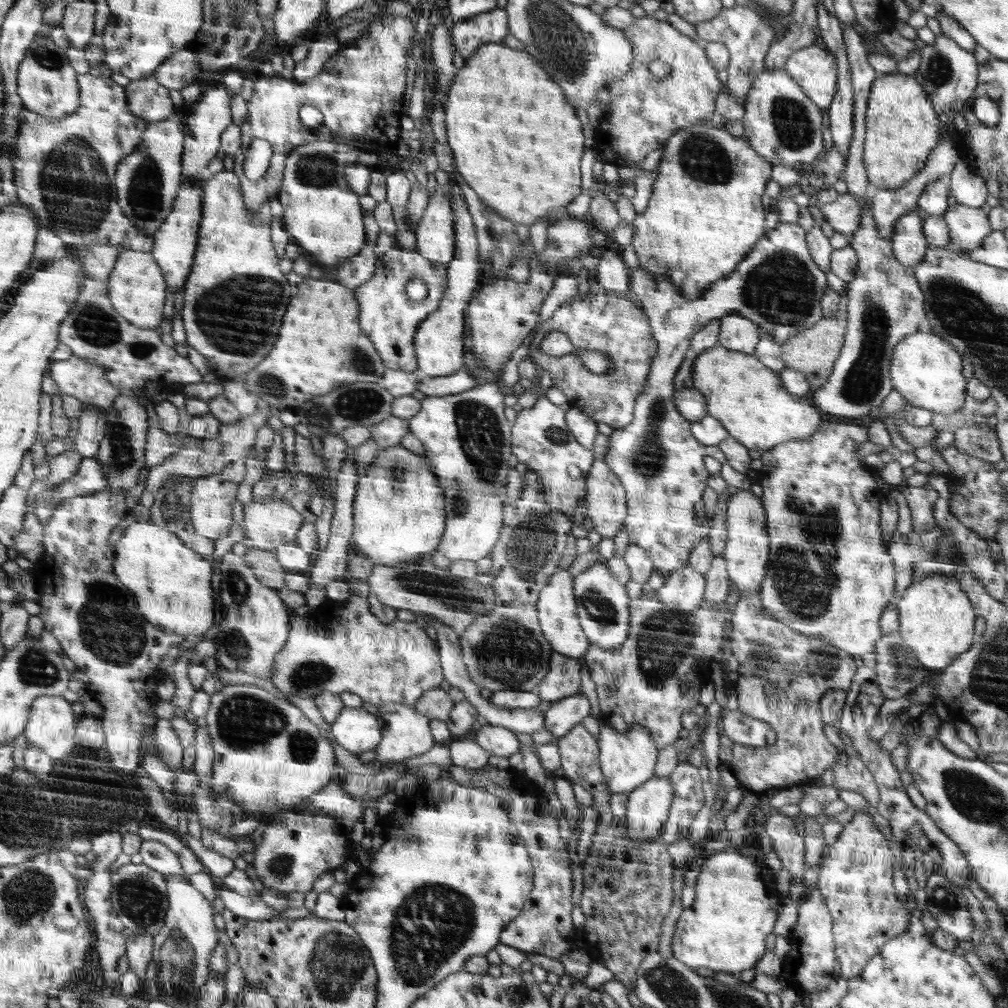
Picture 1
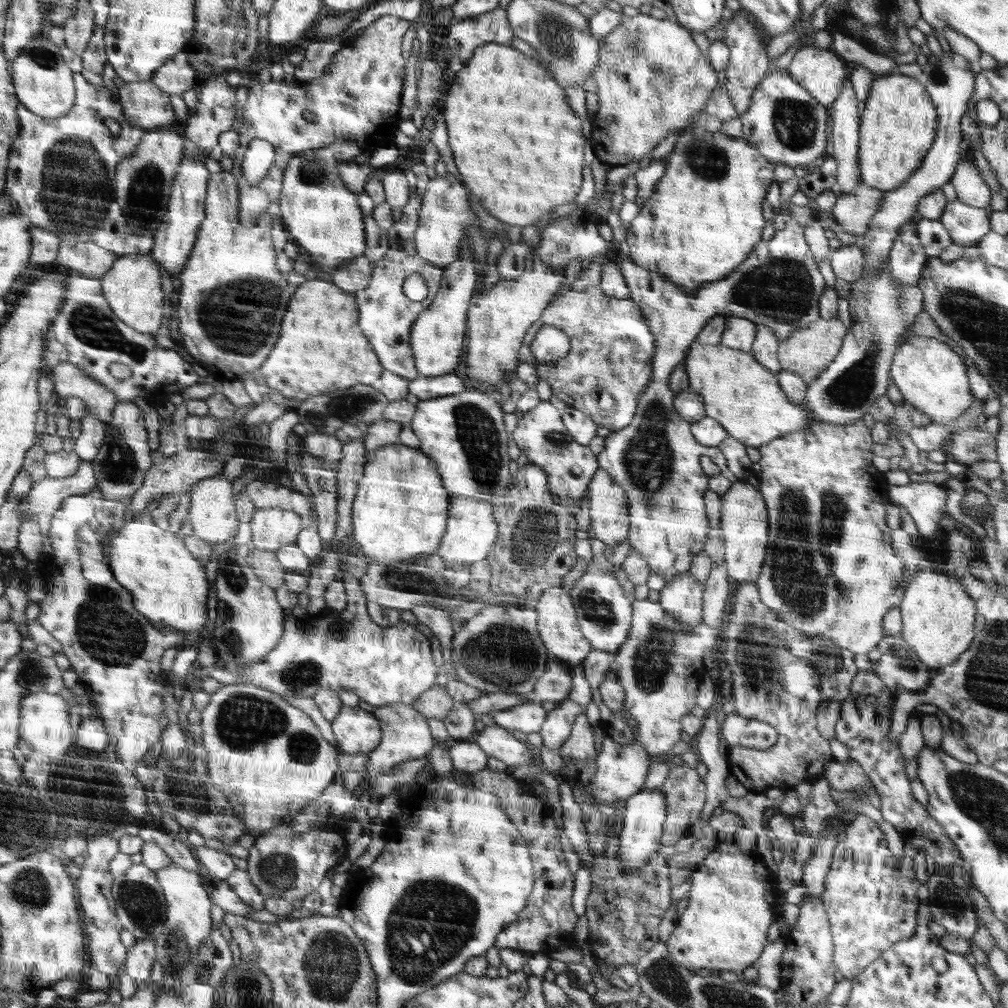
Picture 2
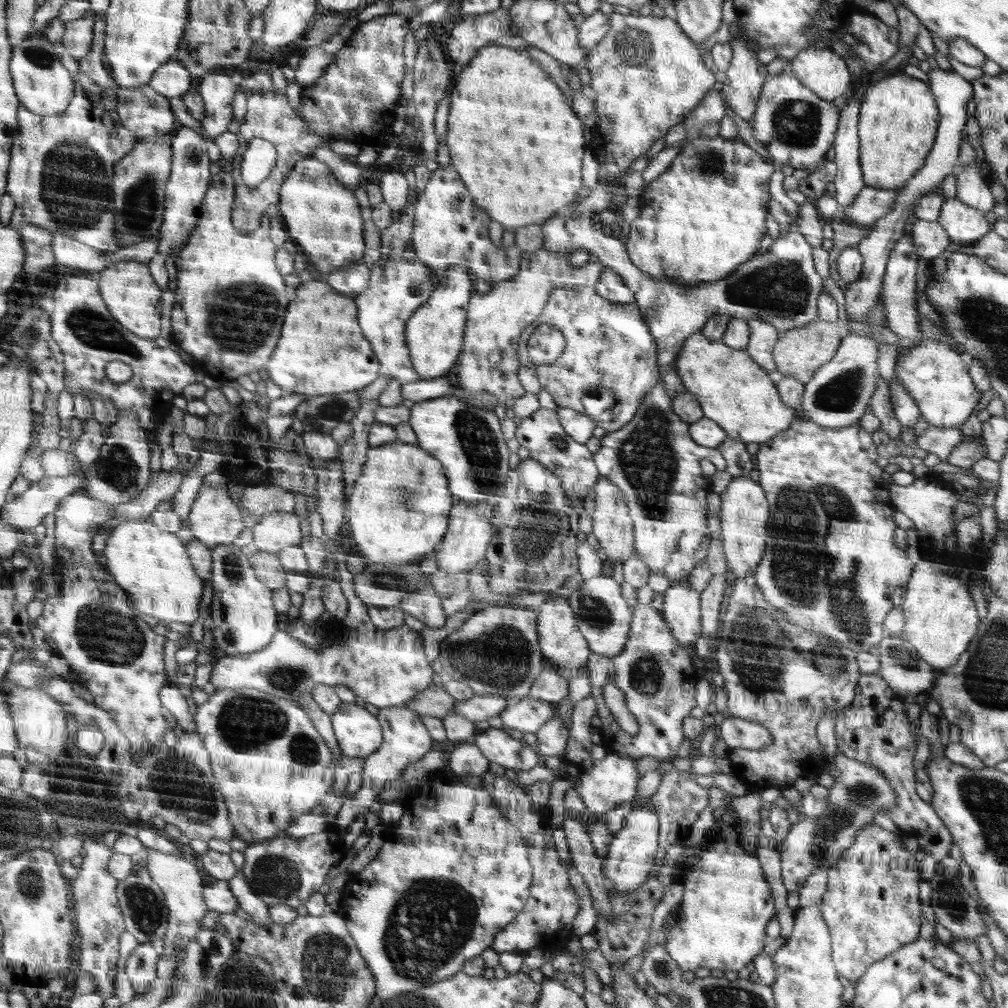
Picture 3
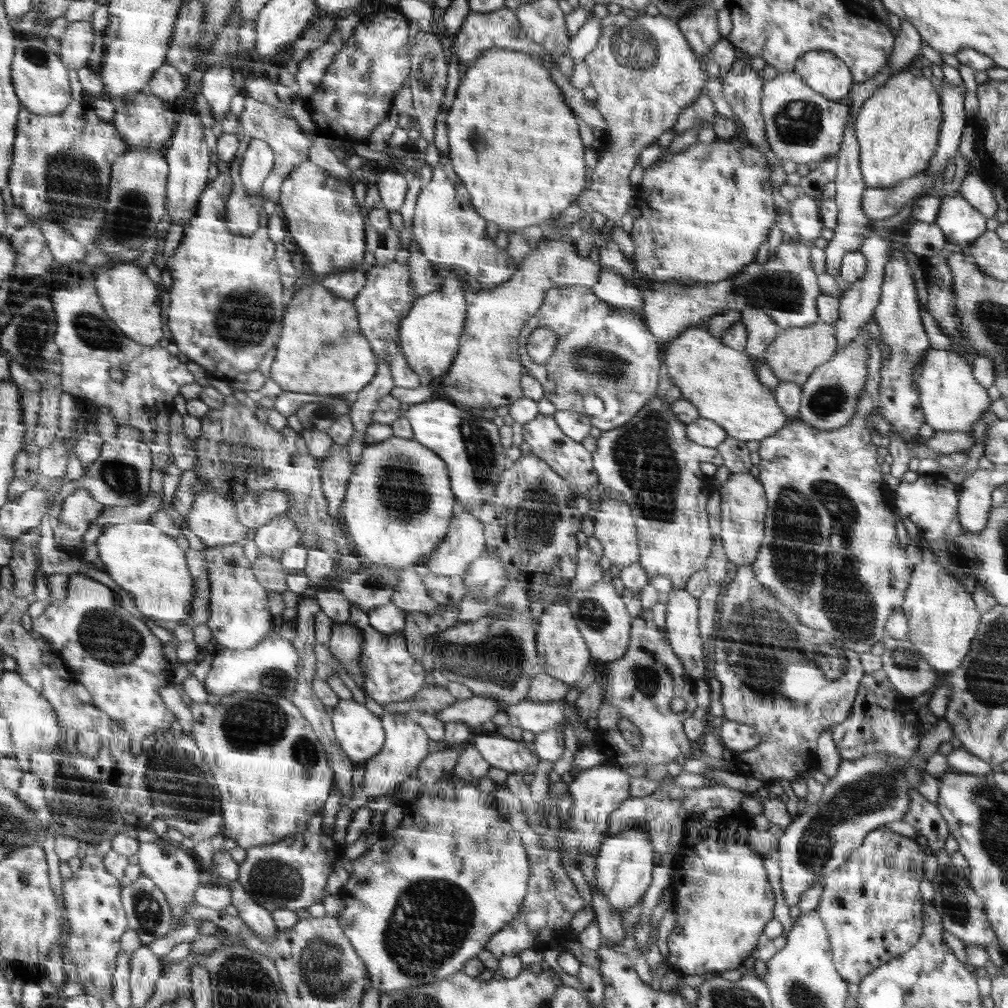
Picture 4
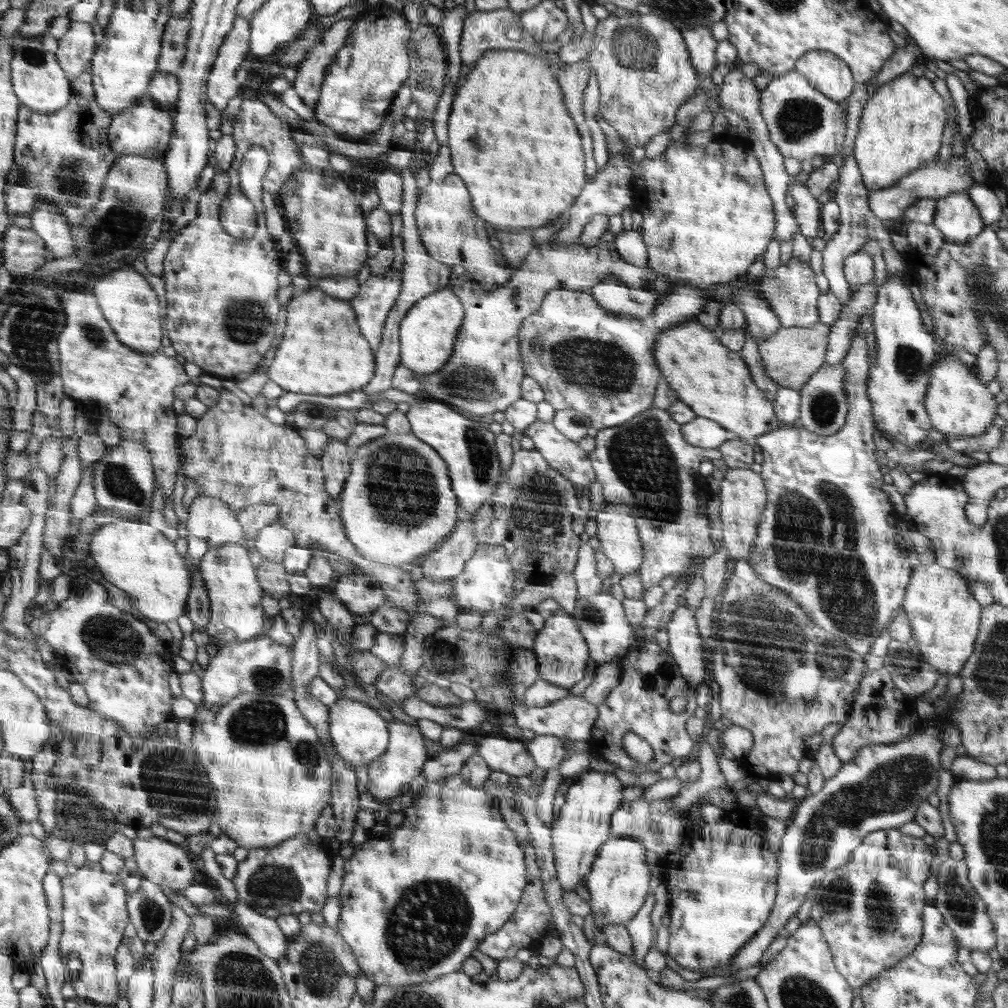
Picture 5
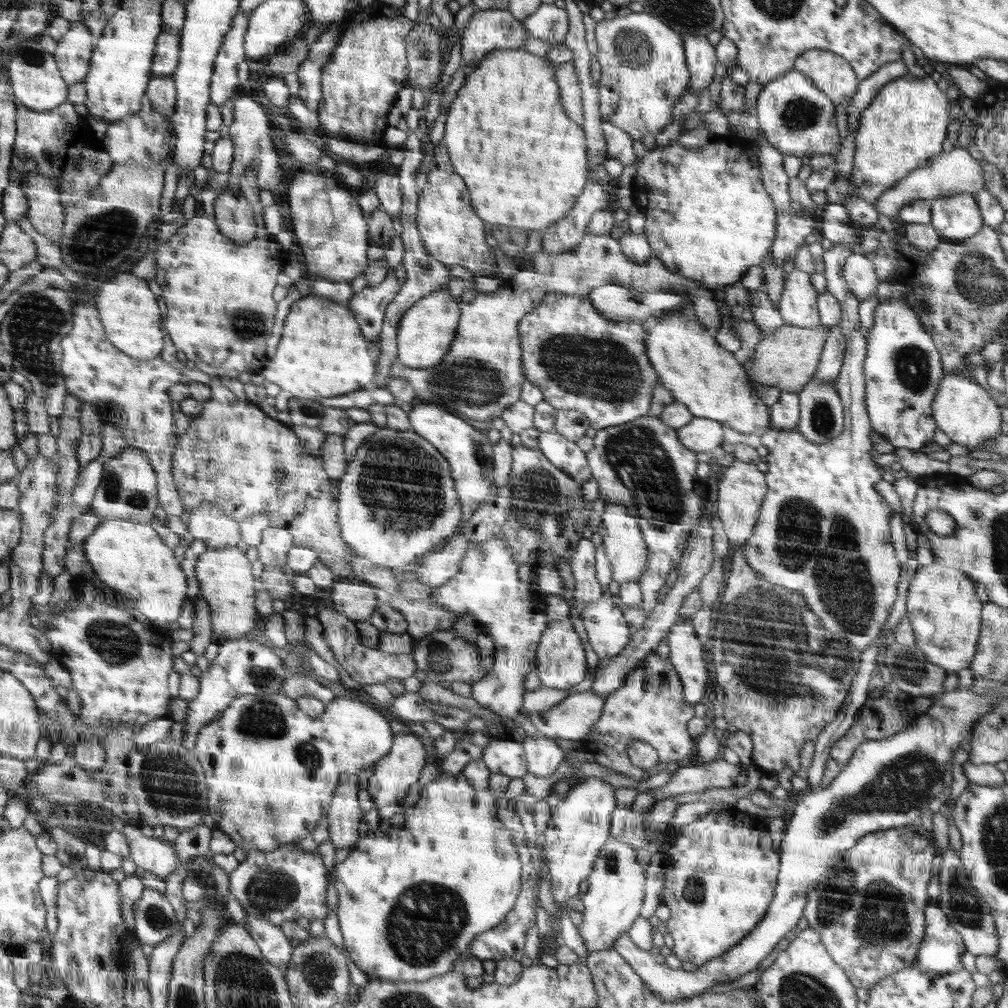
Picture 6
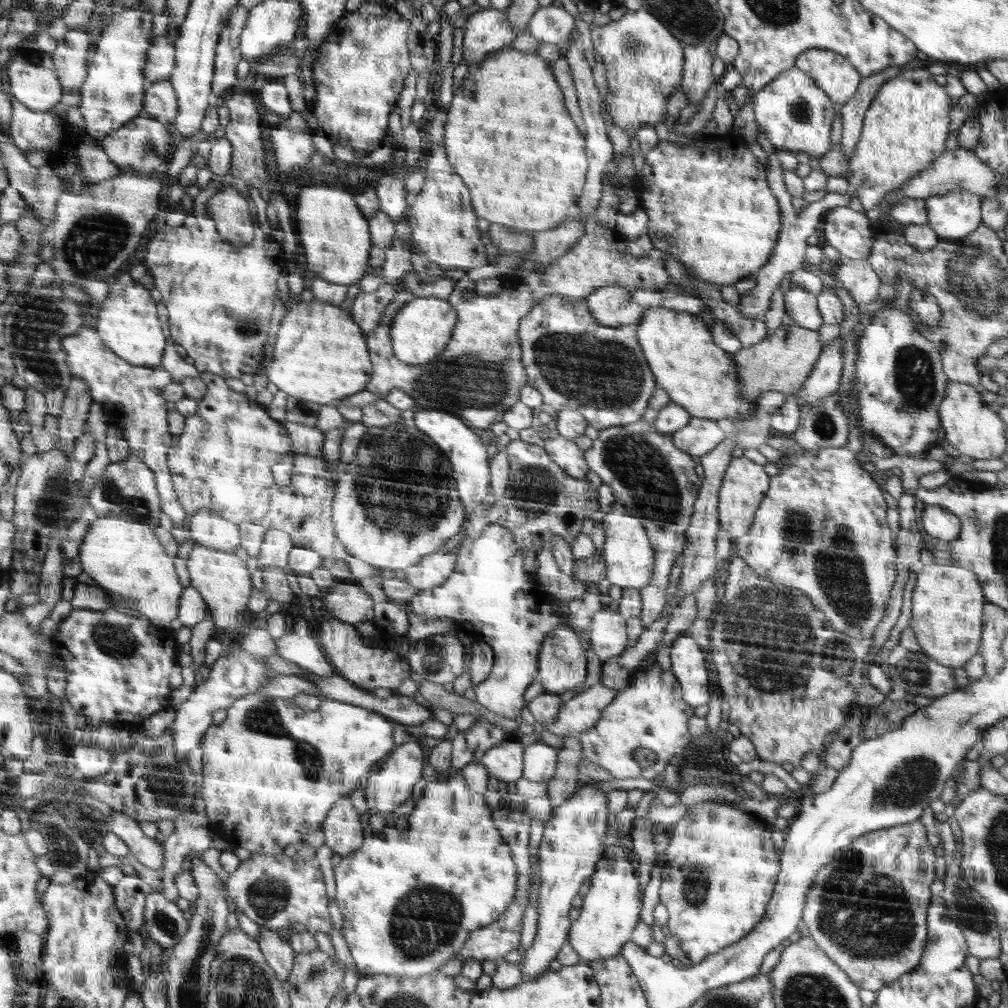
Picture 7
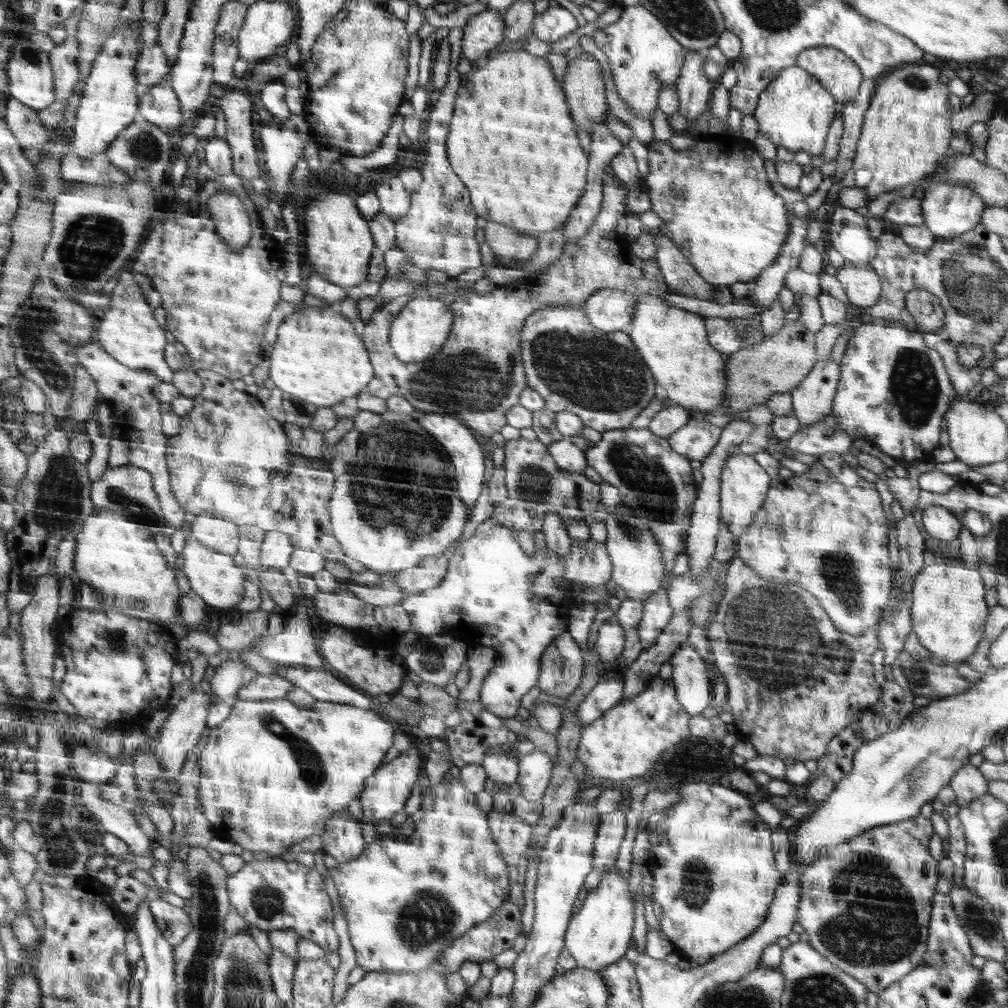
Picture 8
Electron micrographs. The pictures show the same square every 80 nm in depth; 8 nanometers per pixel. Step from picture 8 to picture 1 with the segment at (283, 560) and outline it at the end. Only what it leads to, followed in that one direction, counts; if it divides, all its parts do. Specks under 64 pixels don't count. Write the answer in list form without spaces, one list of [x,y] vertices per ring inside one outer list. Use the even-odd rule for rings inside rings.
[[[276,497],[243,505],[246,542],[250,547],[273,551],[296,540],[303,525],[302,515]]]

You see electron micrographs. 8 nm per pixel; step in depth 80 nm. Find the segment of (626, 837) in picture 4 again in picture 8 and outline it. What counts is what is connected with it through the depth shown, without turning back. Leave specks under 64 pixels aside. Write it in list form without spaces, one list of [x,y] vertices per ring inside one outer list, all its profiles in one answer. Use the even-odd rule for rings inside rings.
[[[616,864],[601,876],[597,888],[584,892],[582,907],[567,928],[566,947],[576,959],[577,966],[599,972],[624,957],[632,940],[634,902],[628,879],[620,875]]]

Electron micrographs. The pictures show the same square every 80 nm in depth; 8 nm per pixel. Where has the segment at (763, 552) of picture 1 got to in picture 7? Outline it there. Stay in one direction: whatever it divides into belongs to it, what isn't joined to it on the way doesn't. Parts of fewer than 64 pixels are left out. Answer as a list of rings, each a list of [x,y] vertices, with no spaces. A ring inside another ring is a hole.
[[[746,456],[733,457],[727,466],[721,487],[719,488],[719,528],[739,539],[746,535],[754,522],[756,509],[765,498],[764,492],[770,488],[770,476],[756,461]]]

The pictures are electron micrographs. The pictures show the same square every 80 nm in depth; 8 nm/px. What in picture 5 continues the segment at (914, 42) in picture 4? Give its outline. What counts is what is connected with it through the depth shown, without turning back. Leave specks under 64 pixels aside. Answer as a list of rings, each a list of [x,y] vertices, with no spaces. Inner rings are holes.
[[[914,42],[908,48],[900,48],[888,58],[887,62],[883,64],[882,70],[874,78],[867,82],[868,92],[871,96],[878,87],[883,87],[885,84],[891,83],[892,80],[898,76],[910,72],[916,61],[917,52],[920,50]]]

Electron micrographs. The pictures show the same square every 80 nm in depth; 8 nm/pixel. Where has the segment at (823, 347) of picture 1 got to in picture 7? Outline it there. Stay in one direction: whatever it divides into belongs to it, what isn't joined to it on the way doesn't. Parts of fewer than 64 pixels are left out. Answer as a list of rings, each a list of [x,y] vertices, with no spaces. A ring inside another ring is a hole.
[[[794,323],[778,326],[773,334],[767,335],[758,344],[742,347],[733,355],[741,395],[748,401],[756,402],[766,391],[778,391],[786,396],[794,395],[807,382],[808,375],[814,370],[822,352],[818,331],[802,328]]]

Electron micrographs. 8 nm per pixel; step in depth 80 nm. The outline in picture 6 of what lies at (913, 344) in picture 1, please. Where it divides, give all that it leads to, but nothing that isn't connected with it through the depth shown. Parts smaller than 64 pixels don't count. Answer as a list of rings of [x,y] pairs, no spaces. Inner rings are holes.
[[[944,373],[940,379],[936,396],[931,404],[932,416],[942,432],[951,442],[966,446],[969,450],[981,449],[988,441],[1001,433],[1001,409],[996,400],[975,380],[956,373]]]

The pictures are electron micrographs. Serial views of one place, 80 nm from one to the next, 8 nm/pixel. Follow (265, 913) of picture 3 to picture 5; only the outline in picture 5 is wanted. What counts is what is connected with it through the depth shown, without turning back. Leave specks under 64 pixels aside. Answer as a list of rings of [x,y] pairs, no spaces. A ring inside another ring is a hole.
[[[239,896],[235,902],[233,914],[239,921],[240,928],[244,929],[265,954],[278,961],[284,956],[287,945],[287,936],[279,924],[273,918],[248,908],[242,897]]]

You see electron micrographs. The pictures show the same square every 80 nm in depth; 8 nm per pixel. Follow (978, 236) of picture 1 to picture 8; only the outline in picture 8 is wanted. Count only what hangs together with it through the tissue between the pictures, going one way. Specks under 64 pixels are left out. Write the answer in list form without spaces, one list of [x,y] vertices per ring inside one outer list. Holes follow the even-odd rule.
[[[948,183],[932,185],[921,196],[924,226],[937,237],[945,237],[946,239],[953,239],[955,236],[972,231],[981,223],[986,206],[982,197],[974,193],[970,188],[961,185],[950,185]]]

